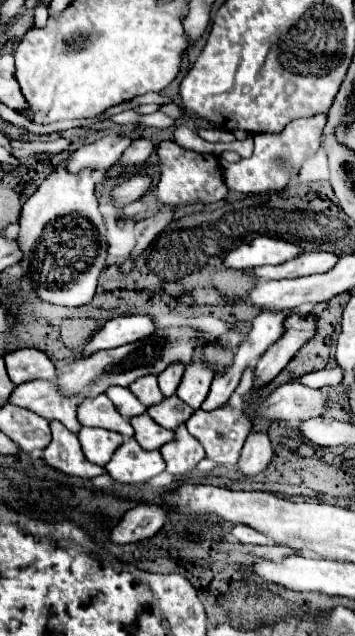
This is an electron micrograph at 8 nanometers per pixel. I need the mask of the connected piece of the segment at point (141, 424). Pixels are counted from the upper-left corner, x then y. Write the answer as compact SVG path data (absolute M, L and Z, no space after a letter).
M140 414L140 416L134 416L130 418L130 424L134 428L134 438L136 442L144 448L144 450L156 450L160 448L162 444L166 444L168 440L172 440L174 432L172 430L166 430L162 426L158 426L150 416L146 414Z

